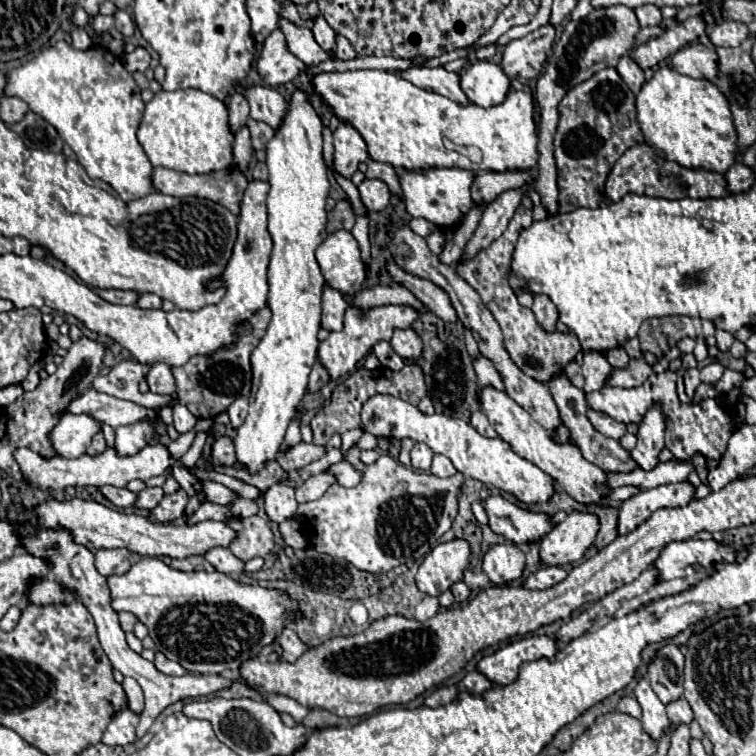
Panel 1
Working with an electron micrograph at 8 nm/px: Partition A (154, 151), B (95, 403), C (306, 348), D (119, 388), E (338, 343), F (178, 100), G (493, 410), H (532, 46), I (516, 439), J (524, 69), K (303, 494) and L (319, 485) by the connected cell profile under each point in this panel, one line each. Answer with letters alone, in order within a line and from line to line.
A F
B
C
D
E
G I
H J
K L

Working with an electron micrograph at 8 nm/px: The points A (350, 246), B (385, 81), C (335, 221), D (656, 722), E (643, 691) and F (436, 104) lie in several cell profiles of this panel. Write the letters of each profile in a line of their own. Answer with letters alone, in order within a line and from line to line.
A
B F
C
D E

